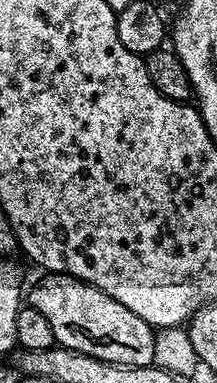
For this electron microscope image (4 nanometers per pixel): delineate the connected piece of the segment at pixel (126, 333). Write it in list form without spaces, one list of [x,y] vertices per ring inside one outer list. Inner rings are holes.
[[[48,273],[43,276],[32,287],[32,292],[27,292],[27,306],[38,309],[38,313],[43,313],[50,329],[54,329],[54,337],[59,346],[68,350],[77,350],[78,353],[89,354],[90,357],[97,358],[98,361],[116,363],[118,366],[150,366],[157,362],[158,344],[156,342],[156,331],[145,319],[138,317],[126,305],[114,301],[102,289],[90,285],[81,279],[75,279],[72,275],[57,275]]]

